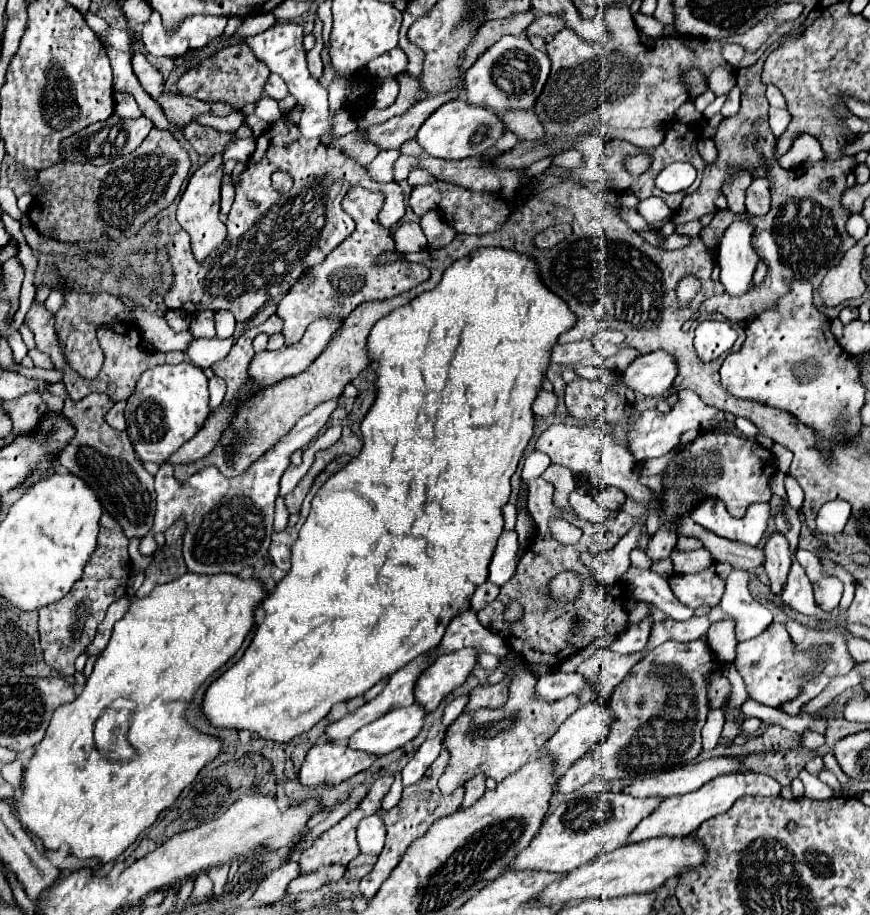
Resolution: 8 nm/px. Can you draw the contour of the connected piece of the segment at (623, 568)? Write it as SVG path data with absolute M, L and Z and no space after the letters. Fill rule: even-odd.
M634 517L634 527L616 543L616 547L612 551L604 551L600 555L590 555L590 553L580 555L580 559L592 569L592 575L600 585L616 583L628 571L630 551L636 549L642 527L644 527L644 523L640 521L640 517Z

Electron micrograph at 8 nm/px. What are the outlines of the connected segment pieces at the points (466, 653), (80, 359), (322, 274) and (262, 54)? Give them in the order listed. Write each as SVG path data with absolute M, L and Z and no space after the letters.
M472 647L442 655L428 671L424 671L424 675L420 675L414 687L416 701L420 701L426 711L434 711L448 693L464 685L476 665L478 651Z
M107 292L102 293L72 293L68 295L64 307L56 313L56 333L58 333L58 345L62 347L66 363L82 377L82 379L94 379L98 371L102 369L102 351L98 349L96 341L96 329L102 325L114 325L114 323L136 323L132 311L120 303L118 297L112 297Z
M350 187L350 191L344 195L342 209L354 219L356 223L354 233L348 235L336 249L332 249L332 253L326 255L324 263L304 271L302 277L292 285L292 289L278 303L276 313L284 319L282 333L288 345L300 341L306 327L320 315L348 317L350 311L364 301L396 297L430 277L430 271L424 265L416 265L416 263L394 261L386 265L376 265L376 257L382 251L390 251L390 249L394 251L394 241L390 237L390 231L380 227L378 223L378 211L382 207L382 201L384 201L382 193L374 193L364 187Z
M280 21L276 27L260 33L260 35L244 37L244 43L250 47L250 51L256 55L258 61L266 63L270 73L276 73L276 75L280 75L286 81L290 93L302 105L298 131L300 131L300 135L304 139L320 137L330 125L334 125L334 137L342 137L342 135L350 133L356 127L356 119L354 119L354 115L350 111L338 113L338 115L330 115L330 111L328 111L328 91L322 87L322 83L318 79L314 79L308 73L306 51L302 47L302 35L304 35L302 25L298 25L294 21Z

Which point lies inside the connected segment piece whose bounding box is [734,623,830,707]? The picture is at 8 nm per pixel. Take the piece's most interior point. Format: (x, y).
(774, 671)

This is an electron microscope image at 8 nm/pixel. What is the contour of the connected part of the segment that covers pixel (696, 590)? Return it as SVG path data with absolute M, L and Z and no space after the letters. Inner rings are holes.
M712 563L710 569L696 575L672 573L668 583L678 601L688 607L716 607L724 595L724 583L730 571L732 567L728 563Z

